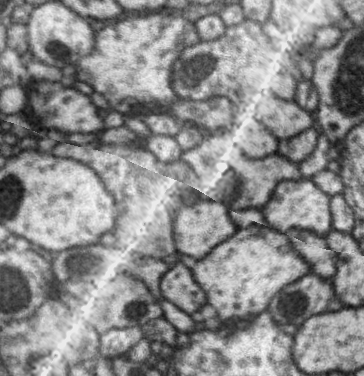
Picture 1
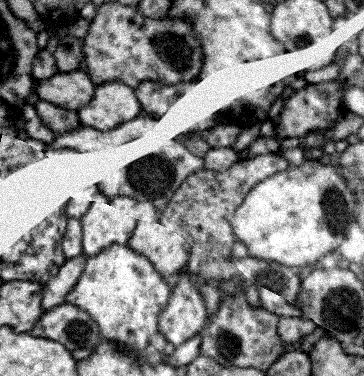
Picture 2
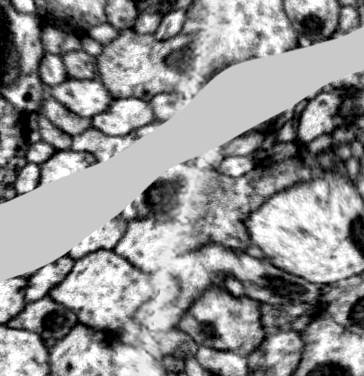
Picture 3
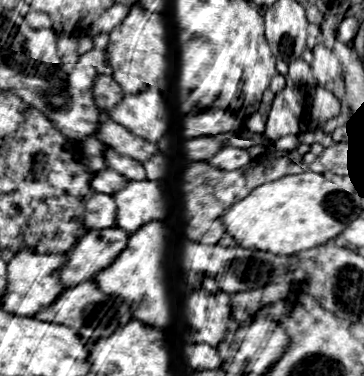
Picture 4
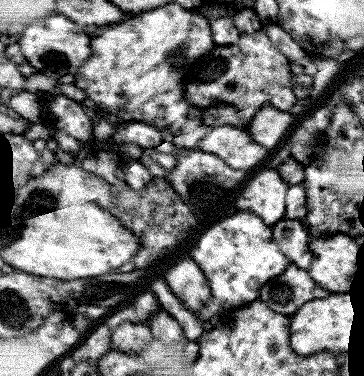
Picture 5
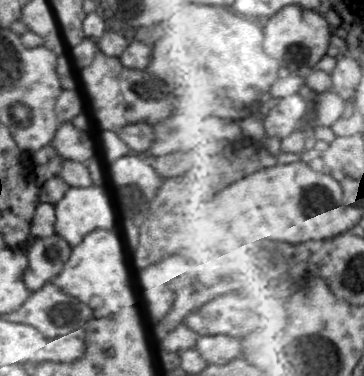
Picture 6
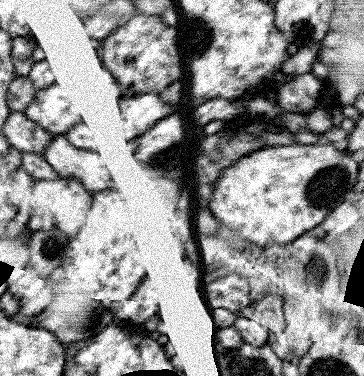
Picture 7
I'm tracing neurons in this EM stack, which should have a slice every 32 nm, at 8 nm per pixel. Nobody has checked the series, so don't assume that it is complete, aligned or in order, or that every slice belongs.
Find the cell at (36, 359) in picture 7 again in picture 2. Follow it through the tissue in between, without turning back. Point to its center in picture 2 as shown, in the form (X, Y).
(26, 366)

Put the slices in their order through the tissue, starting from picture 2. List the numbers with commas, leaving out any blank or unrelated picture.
2, 1, 3, 4, 5, 6, 7

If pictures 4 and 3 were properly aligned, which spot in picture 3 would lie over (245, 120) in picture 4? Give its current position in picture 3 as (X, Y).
(275, 133)

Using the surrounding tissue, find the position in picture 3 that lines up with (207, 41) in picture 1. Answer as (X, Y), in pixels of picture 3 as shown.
(174, 36)

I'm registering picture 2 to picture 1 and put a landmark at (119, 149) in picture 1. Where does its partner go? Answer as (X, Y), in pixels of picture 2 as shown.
(264, 158)

